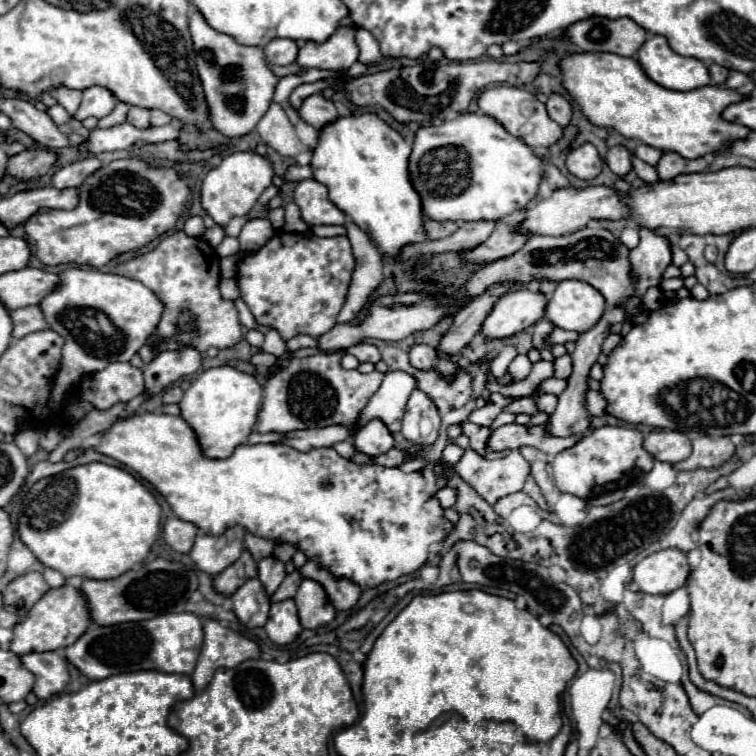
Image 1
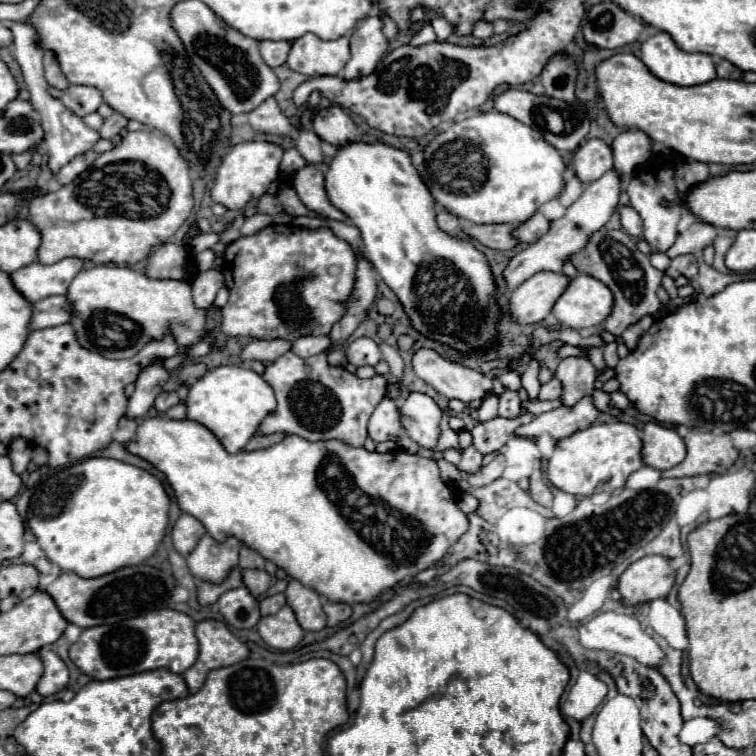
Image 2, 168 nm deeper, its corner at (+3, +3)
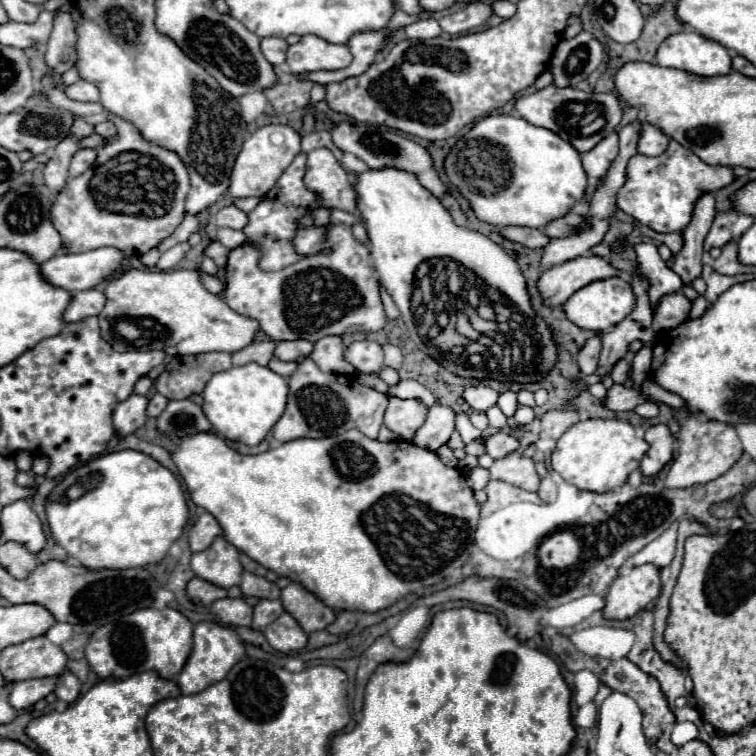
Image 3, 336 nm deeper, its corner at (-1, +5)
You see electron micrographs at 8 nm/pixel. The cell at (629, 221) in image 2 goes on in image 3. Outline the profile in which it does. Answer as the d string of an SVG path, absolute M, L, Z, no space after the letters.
M635 247L635 251L637 251L637 273L645 275L651 283L649 289L651 305L655 305L663 295L683 289L683 279L665 265L665 261L657 253L657 247Z

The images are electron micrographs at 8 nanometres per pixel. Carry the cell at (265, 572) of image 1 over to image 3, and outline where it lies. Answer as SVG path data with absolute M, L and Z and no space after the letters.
M249 571L243 573L243 581L241 581L241 591L245 597L261 597L261 599L279 599L279 593L281 589L267 581L265 577L259 577L259 575L253 575Z

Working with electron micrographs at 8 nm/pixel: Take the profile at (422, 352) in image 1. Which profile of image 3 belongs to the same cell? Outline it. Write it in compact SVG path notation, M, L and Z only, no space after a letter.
M485 383L477 387L465 387L463 389L463 399L469 403L473 411L487 411L497 403L497 391Z

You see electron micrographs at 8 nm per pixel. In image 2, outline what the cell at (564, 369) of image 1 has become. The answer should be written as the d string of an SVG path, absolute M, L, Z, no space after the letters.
M522 413L517 419L491 419L485 423L477 423L477 427L471 431L473 433L473 445L483 453L495 453L499 451L503 445L507 445L507 441L513 437L515 429L519 425L530 423L534 419L531 413Z

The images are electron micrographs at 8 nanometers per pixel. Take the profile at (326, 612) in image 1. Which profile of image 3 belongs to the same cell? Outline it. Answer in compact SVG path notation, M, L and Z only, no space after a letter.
M291 581L281 591L281 603L285 611L289 611L301 625L305 633L321 631L329 623L335 621L335 611L327 607L319 597L315 597L311 591L303 589L297 581Z

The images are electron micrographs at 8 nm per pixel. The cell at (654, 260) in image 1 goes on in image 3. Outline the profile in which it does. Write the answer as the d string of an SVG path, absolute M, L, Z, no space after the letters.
M671 139L665 153L659 157L633 155L627 163L627 183L619 189L617 207L651 227L657 233L679 233L691 221L693 203L705 191L717 191L735 179L731 167L707 165L695 153Z

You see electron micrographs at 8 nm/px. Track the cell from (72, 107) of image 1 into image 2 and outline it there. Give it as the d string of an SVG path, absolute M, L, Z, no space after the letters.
M45 51L45 57L43 57L43 67L45 67L45 79L51 87L57 87L57 89L67 89L69 87L69 81L67 77L63 75L57 59L55 59L55 53L53 51Z

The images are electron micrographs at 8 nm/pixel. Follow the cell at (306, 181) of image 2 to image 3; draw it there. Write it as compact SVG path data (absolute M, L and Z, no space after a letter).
M315 149L307 155L305 185L317 195L319 205L357 215L355 191L349 173L337 163L329 149Z

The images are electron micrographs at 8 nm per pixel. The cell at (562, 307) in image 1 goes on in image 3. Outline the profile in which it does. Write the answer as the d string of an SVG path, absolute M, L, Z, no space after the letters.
M609 277L609 279L599 279L593 281L579 291L575 291L567 303L563 305L563 311L567 313L567 319L583 329L589 331L607 331L615 327L619 321L623 321L631 309L635 307L635 295L631 291L631 285L623 277Z

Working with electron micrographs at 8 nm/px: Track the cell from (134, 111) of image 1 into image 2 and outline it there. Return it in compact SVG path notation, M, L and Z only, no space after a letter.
M113 113L111 117L105 119L103 127L99 129L99 135L101 135L103 139L111 139L111 137L115 137L123 127L127 127L127 119L125 119L123 115L119 115L119 113Z

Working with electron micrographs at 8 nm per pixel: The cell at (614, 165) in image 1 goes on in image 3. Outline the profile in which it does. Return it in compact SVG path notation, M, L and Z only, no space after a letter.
M643 123L643 129L639 133L639 145L637 145L639 155L649 155L649 157L661 155L667 149L667 145L669 145L669 139L657 127Z

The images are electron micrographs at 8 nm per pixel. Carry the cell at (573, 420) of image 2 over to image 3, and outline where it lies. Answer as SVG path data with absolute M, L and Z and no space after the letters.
M613 385L611 389L607 389L607 395L601 403L611 411L631 411L639 403L645 403L645 397L641 395L639 389L631 389L625 385Z

